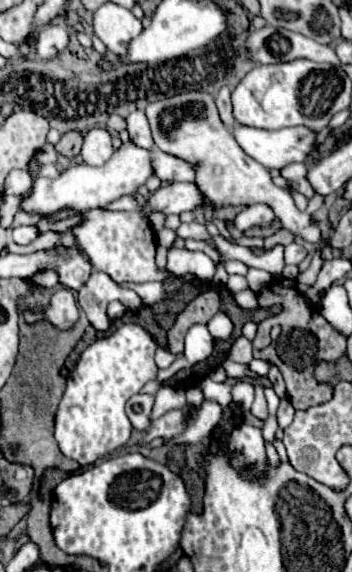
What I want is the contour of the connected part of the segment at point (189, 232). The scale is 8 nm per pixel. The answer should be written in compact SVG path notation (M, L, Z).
M191 221L191 223L181 223L177 227L177 237L181 239L195 239L195 241L205 241L211 249L215 249L215 243L211 241L211 235L207 233L205 225L201 225L199 221Z

